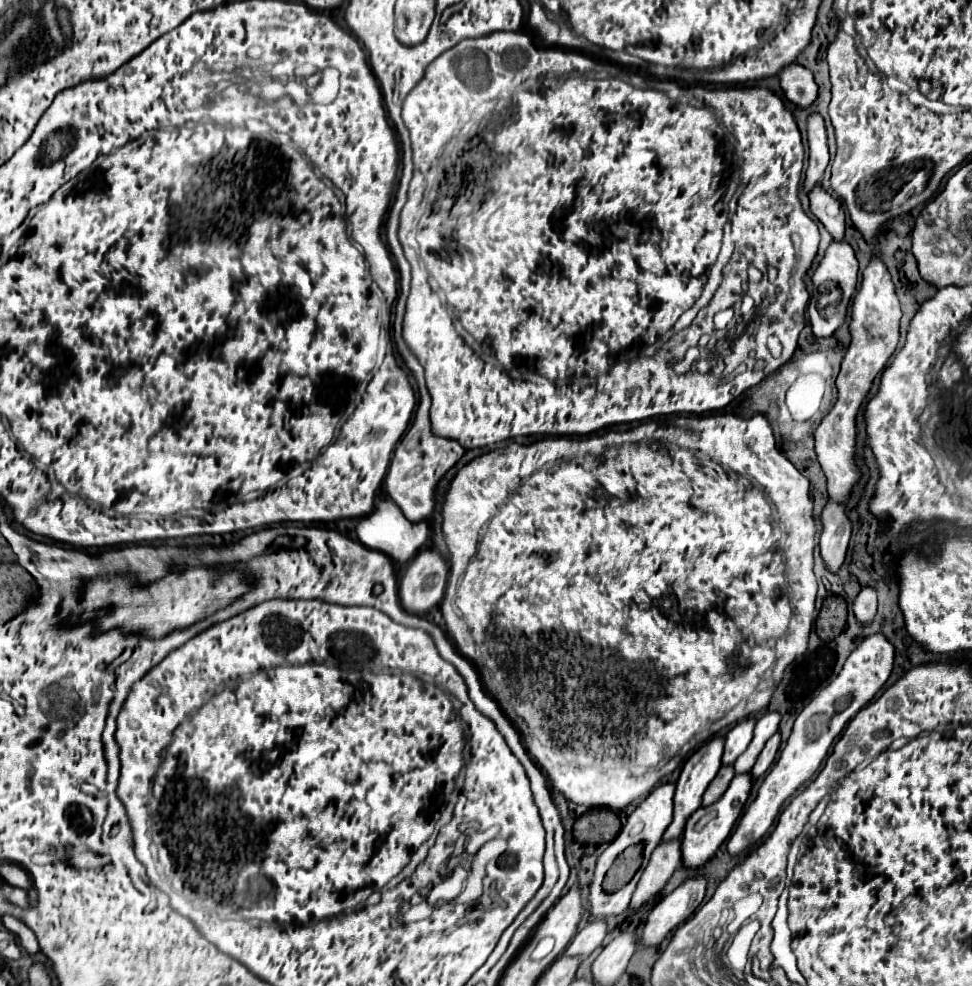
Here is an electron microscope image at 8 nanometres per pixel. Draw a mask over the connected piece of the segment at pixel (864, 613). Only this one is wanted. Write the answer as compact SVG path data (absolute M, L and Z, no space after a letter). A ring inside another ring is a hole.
M863 587L853 603L853 611L861 623L867 623L875 617L877 611L877 591L875 587Z

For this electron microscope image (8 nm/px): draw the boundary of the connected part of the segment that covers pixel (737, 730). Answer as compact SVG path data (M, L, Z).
M743 719L735 727L729 729L725 737L725 753L723 753L723 763L735 763L735 759L747 749L747 745L753 739L753 729L755 729L757 719Z

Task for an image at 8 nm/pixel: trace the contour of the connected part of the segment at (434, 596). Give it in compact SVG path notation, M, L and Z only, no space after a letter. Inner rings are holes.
M433 547L419 551L399 583L399 597L405 611L423 613L431 609L443 597L447 573L445 561Z

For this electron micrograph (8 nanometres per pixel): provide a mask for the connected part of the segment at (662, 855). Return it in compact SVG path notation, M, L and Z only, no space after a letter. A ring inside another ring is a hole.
M681 837L675 839L675 843L661 843L653 855L649 865L645 867L637 889L633 893L631 899L631 909L641 907L649 897L653 897L655 893L659 893L665 883L669 881L669 877L673 875L673 871L679 867L681 863Z

